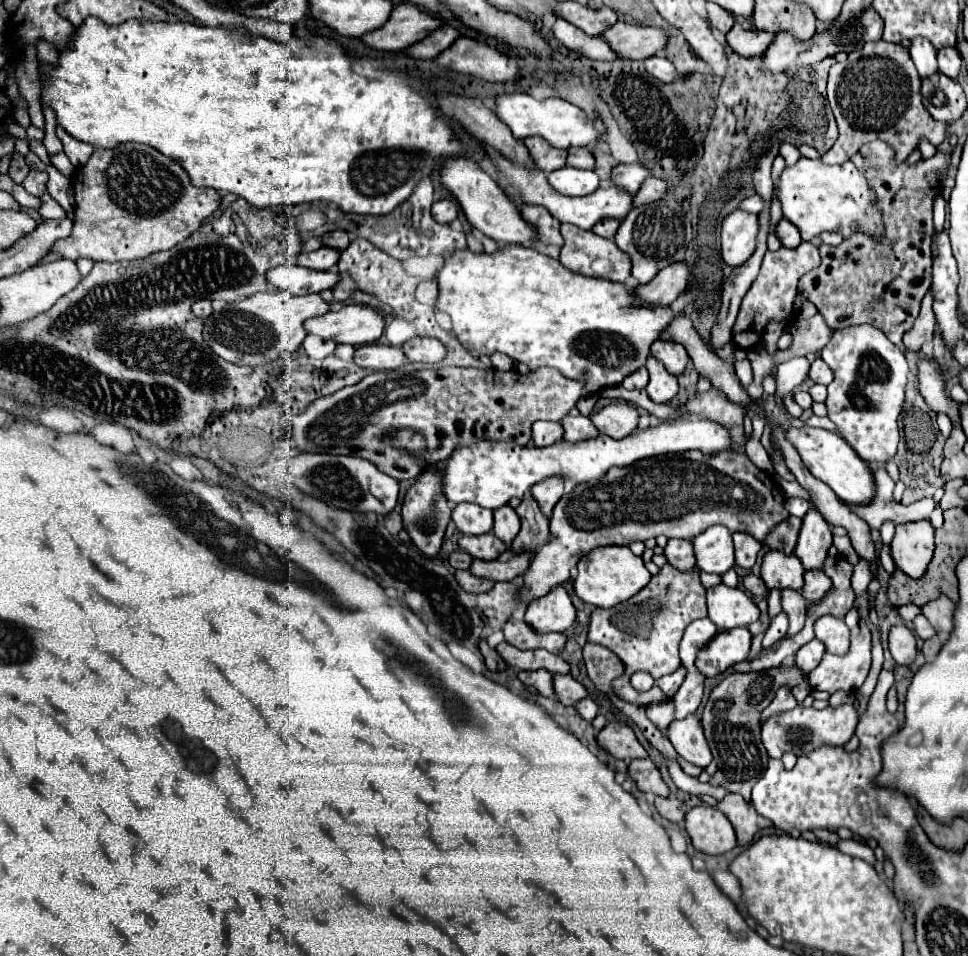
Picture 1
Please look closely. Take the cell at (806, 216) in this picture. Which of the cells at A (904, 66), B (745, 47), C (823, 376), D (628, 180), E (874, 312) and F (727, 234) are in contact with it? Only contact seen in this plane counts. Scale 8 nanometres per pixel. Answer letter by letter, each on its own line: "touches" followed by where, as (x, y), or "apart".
A: touches (833, 164)
B: apart
C: apart
D: apart
E: touches (877, 207)
F: apart

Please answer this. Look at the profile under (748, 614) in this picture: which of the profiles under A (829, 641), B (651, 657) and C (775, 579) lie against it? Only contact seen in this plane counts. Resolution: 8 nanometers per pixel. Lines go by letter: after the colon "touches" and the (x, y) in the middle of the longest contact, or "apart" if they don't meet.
A: apart
B: touches (706, 603)
C: apart

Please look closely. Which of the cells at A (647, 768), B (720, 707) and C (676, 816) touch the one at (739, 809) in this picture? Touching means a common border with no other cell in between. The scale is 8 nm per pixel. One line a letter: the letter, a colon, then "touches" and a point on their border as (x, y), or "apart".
A: apart
B: touches (741, 796)
C: apart

